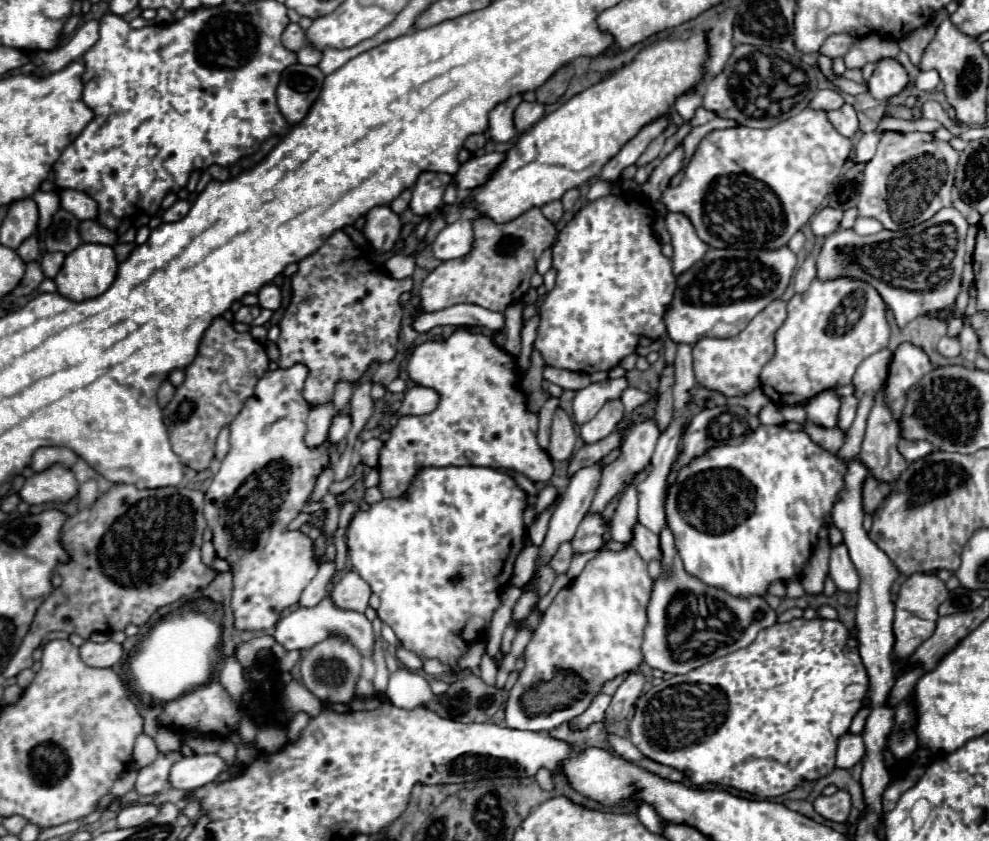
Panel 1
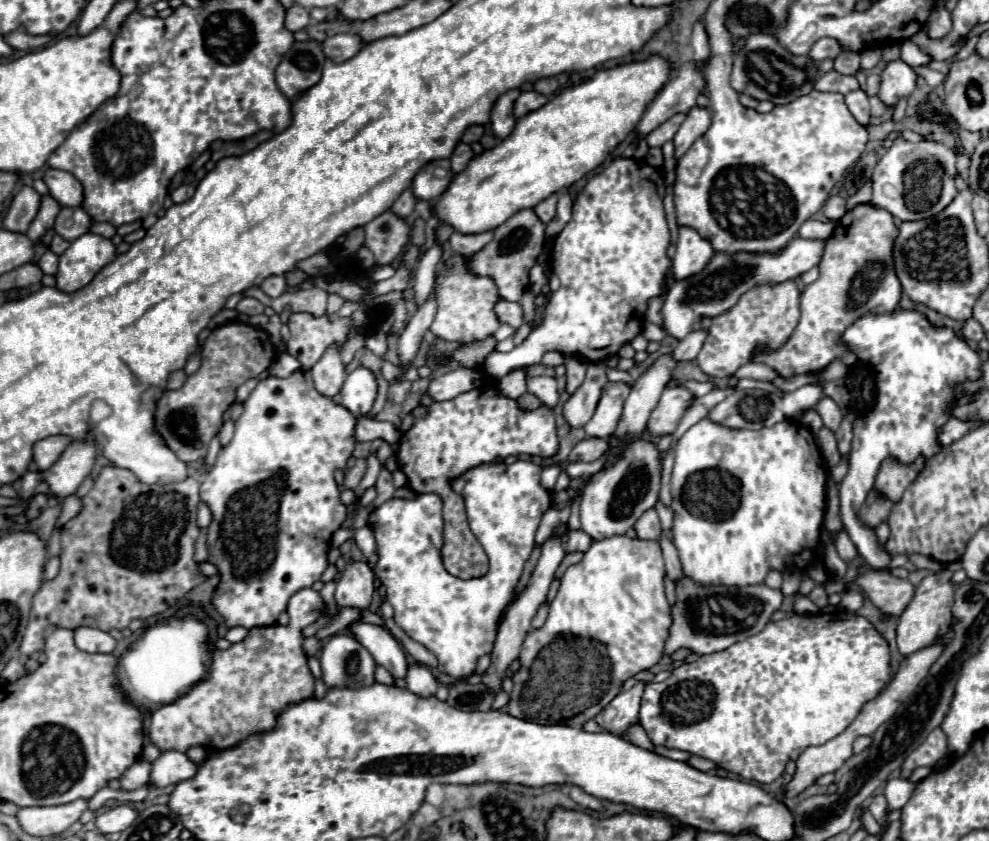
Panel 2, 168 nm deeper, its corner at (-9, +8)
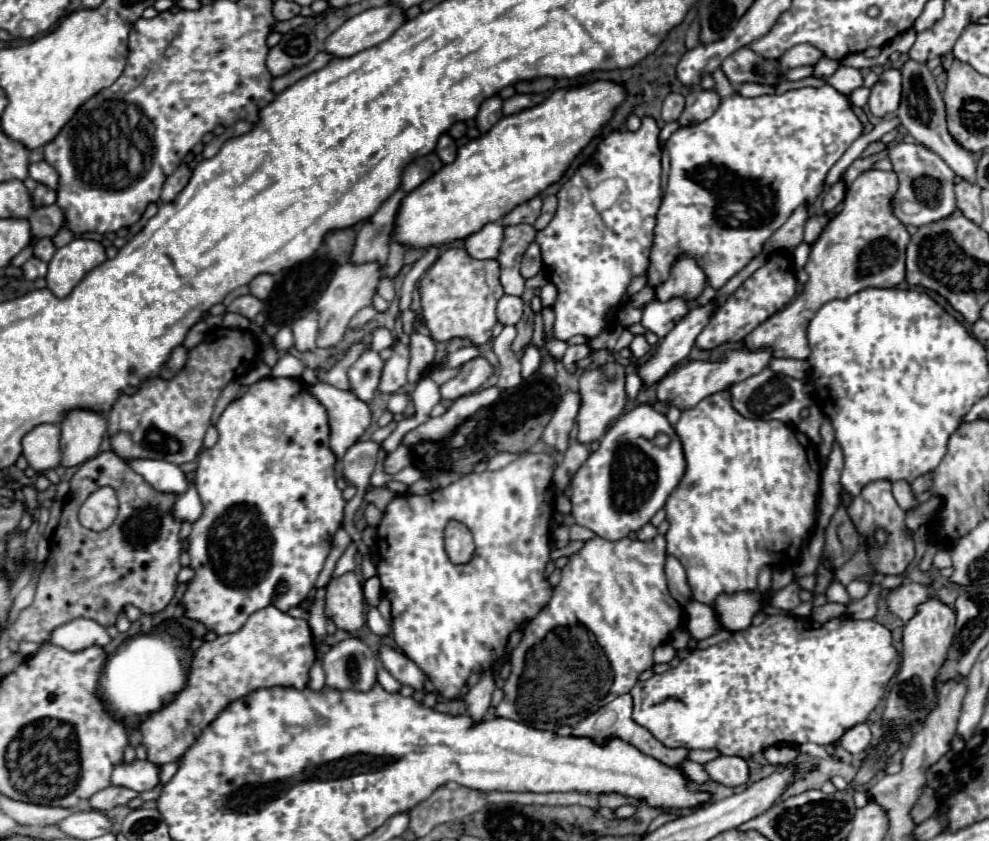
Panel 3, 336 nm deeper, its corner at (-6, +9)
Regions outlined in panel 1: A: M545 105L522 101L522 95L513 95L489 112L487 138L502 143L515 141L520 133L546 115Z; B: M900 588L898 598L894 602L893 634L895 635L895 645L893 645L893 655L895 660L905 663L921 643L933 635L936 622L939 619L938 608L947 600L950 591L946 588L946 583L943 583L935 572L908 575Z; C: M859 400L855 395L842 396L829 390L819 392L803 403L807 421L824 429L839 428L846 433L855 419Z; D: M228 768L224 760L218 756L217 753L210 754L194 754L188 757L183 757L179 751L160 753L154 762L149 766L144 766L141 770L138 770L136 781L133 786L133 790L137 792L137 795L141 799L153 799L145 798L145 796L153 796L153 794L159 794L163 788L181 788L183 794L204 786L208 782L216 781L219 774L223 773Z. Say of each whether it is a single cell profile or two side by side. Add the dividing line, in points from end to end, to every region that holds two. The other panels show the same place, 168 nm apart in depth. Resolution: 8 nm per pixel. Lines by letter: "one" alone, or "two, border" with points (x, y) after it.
A: two, border (522, 101), (516, 106), (512, 115), (514, 127), (519, 133)
B: one
C: two, border (839, 395), (838, 411), (836, 426)
D: two, border (183, 757), (170, 768), (167, 775), (169, 785)

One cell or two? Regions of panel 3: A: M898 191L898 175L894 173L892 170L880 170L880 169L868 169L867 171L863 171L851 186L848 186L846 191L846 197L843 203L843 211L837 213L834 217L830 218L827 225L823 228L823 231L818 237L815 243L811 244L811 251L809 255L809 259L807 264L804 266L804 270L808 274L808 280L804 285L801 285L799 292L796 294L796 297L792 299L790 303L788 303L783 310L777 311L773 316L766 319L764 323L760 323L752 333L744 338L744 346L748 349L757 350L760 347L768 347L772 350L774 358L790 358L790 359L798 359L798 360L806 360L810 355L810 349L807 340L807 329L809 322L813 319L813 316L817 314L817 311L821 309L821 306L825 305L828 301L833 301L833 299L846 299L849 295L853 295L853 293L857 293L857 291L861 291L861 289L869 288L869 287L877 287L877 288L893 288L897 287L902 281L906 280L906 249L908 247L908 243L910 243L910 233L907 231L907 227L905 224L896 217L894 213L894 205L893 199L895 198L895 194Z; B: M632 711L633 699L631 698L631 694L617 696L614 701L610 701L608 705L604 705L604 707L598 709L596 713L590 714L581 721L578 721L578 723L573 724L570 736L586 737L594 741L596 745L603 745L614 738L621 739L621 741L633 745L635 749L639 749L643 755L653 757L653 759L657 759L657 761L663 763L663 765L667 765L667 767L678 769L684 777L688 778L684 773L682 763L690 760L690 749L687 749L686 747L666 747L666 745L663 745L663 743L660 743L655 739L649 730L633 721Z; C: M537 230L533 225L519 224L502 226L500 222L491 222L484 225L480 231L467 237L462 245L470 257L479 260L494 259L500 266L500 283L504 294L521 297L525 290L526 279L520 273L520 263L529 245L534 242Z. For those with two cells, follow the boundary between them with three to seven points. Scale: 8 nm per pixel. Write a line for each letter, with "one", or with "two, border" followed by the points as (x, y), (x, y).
A: one
B: one
C: two, border (504, 226), (503, 240), (497, 254), (497, 259)

